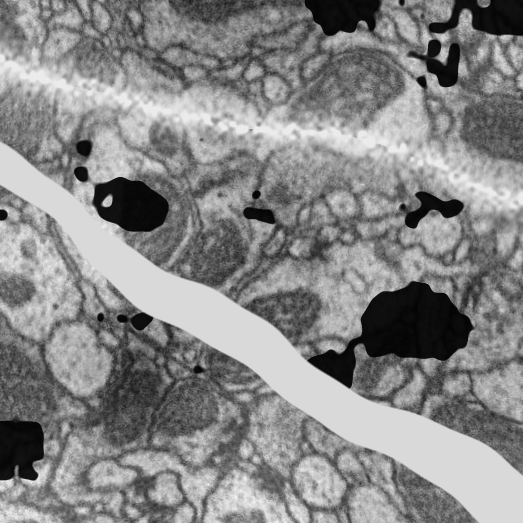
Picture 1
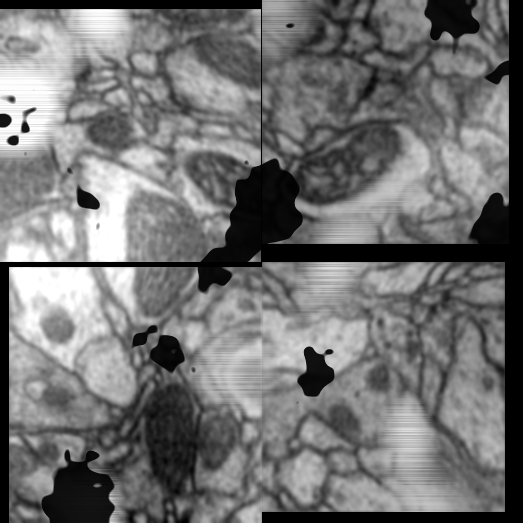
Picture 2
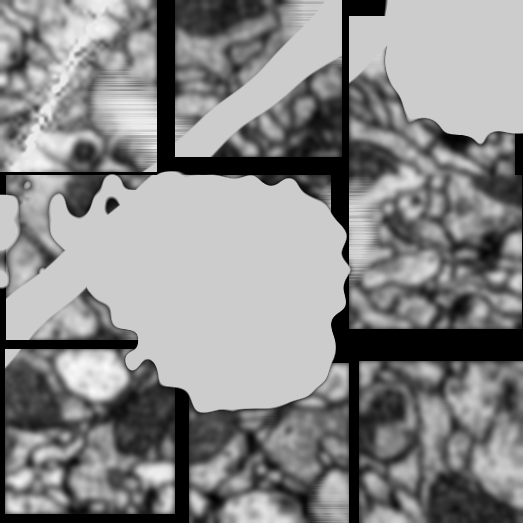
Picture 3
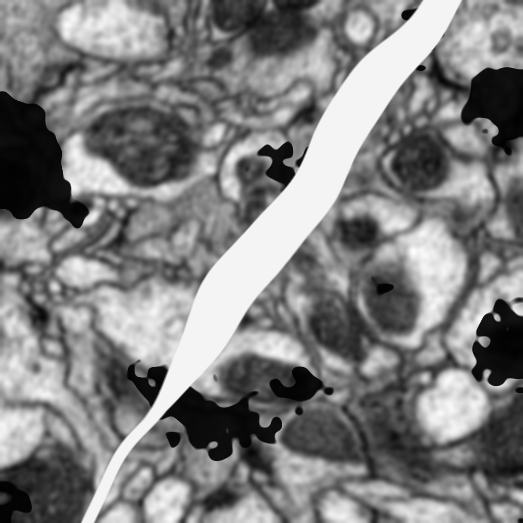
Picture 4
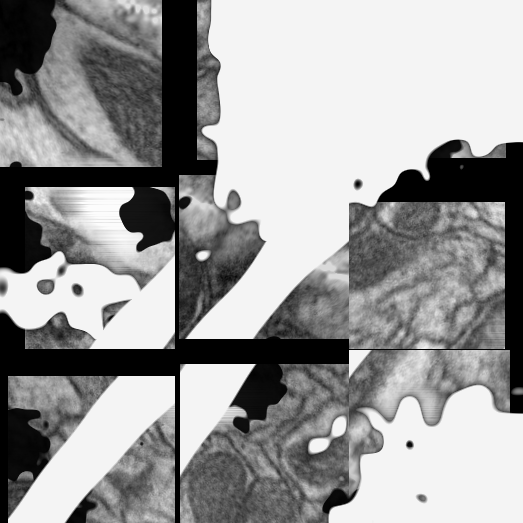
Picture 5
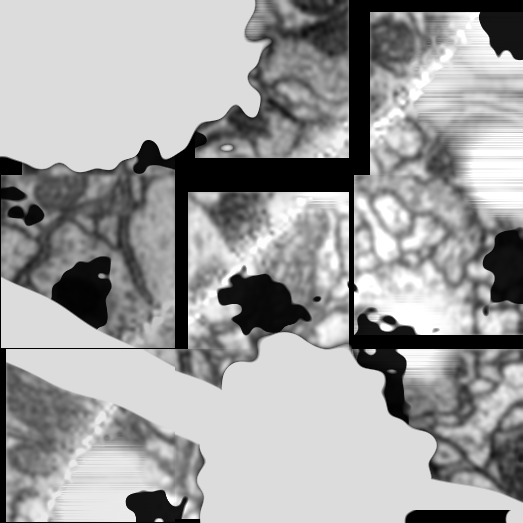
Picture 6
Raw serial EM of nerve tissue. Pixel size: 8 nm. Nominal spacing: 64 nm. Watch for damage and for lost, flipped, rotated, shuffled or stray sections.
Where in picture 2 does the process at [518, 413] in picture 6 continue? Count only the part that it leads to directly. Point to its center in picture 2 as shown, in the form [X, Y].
[432, 379]

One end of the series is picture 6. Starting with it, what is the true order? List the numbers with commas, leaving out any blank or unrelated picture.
6, 4, 1, 3, 5, 2

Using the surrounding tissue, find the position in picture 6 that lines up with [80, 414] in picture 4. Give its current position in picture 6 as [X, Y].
[494, 401]

